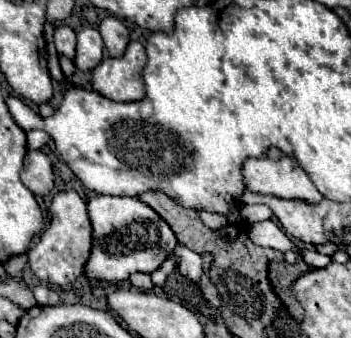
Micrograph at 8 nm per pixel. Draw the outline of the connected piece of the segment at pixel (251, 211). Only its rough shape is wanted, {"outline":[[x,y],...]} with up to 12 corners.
{"outline":[[243,206],[241,216],[253,224],[269,220],[267,206]]}

